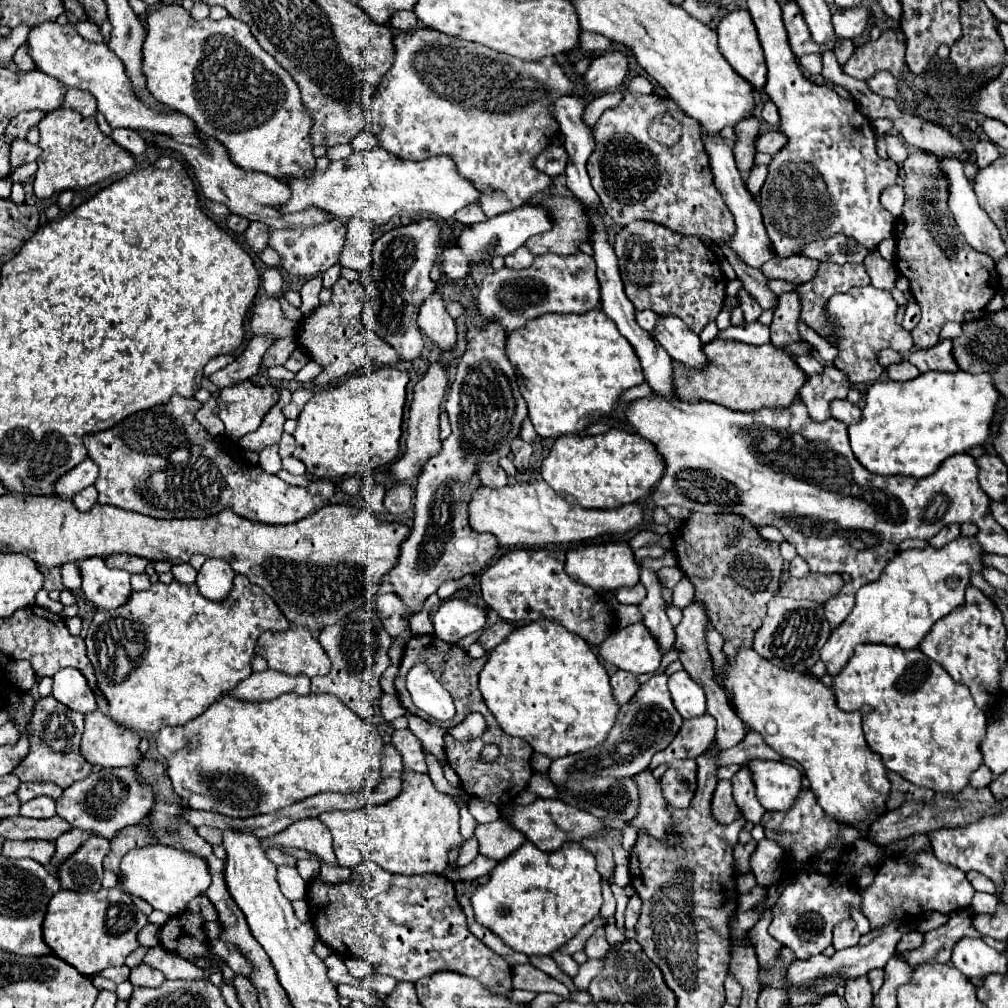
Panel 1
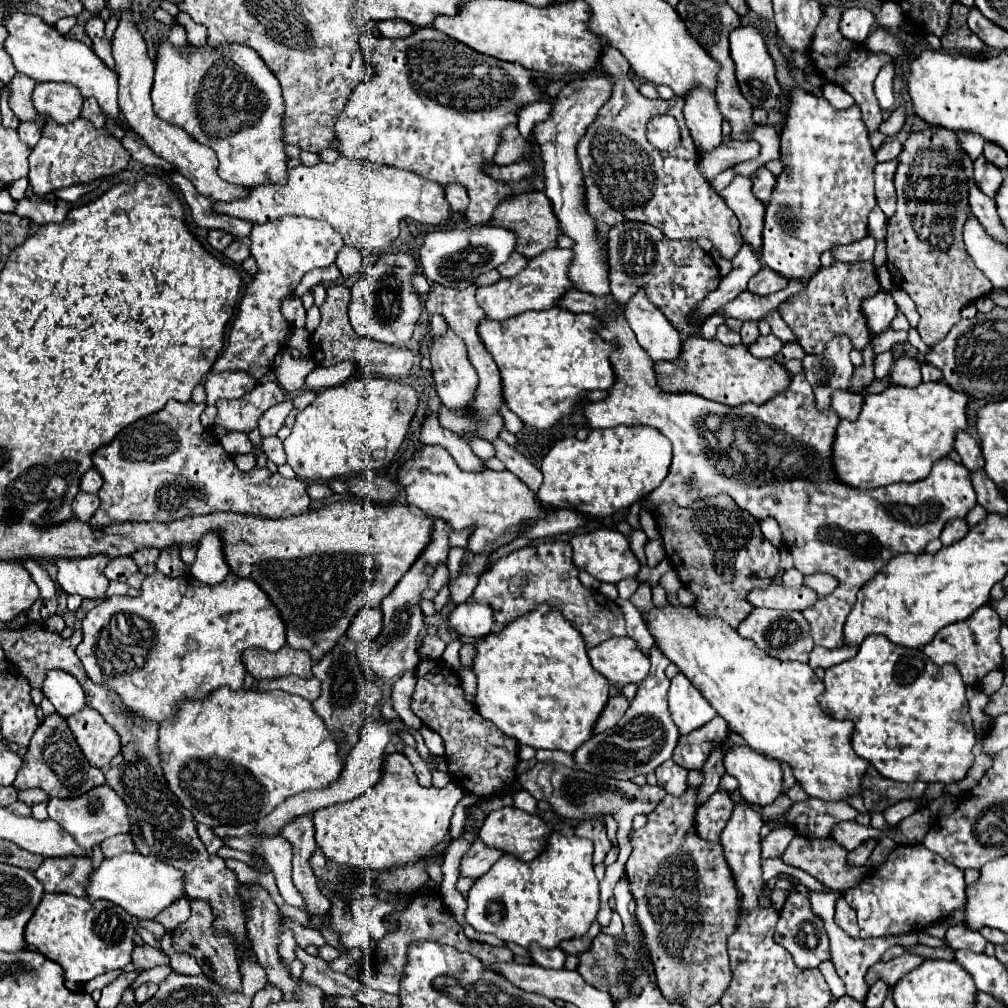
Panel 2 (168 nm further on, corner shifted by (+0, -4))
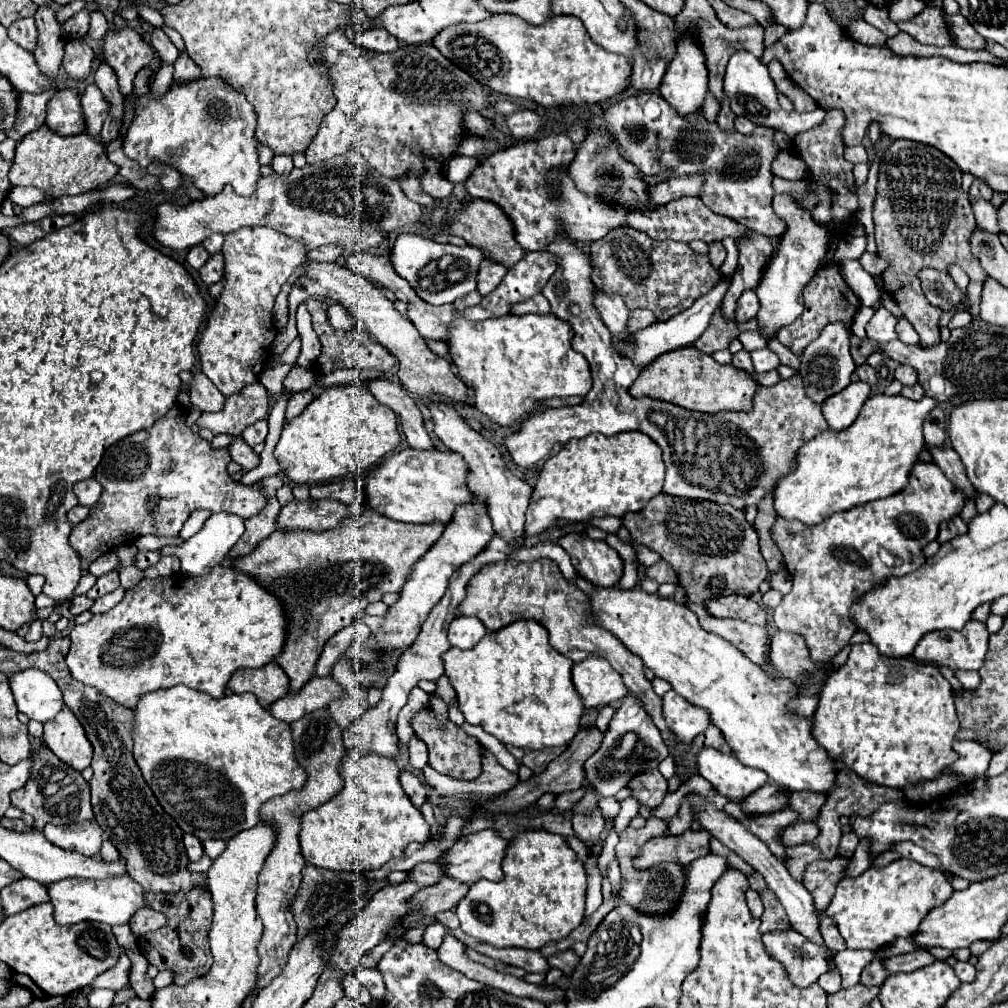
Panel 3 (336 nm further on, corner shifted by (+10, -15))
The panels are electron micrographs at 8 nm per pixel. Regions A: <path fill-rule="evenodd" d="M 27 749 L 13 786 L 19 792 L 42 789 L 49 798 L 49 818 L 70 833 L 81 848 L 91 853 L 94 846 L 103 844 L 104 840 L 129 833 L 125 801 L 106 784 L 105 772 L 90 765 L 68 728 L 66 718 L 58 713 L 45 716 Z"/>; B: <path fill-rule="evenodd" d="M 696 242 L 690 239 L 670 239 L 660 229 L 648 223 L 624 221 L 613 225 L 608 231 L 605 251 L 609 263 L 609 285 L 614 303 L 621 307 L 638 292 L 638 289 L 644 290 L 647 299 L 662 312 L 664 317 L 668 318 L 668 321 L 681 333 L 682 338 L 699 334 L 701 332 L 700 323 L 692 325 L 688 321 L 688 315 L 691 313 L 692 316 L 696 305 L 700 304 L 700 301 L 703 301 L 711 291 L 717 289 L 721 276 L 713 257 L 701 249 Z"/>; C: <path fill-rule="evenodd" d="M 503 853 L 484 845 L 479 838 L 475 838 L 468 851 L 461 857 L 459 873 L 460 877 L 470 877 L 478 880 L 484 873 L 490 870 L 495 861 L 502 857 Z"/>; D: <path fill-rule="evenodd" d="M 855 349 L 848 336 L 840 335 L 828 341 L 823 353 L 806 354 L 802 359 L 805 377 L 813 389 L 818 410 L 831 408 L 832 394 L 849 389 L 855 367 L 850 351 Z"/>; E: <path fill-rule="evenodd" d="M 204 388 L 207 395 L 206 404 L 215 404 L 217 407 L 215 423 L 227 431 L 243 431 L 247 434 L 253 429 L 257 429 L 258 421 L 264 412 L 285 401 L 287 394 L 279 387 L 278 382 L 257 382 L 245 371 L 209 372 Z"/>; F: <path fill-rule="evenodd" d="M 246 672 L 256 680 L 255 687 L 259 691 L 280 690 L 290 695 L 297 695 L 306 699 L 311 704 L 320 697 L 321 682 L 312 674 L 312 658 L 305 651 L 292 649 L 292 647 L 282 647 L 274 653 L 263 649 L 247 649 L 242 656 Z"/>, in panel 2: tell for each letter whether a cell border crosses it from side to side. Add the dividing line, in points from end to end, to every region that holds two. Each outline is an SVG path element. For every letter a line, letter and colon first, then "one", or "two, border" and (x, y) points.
A: two, border (105, 784), (97, 785), (79, 796), (71, 798), (52, 797), (49, 799)
B: one
C: one
D: one
E: two, border (257, 382), (248, 392), (238, 398), (221, 398), (215, 404)
F: two, border (313, 676), (300, 677), (296, 674), (288, 674), (280, 678), (256, 682)

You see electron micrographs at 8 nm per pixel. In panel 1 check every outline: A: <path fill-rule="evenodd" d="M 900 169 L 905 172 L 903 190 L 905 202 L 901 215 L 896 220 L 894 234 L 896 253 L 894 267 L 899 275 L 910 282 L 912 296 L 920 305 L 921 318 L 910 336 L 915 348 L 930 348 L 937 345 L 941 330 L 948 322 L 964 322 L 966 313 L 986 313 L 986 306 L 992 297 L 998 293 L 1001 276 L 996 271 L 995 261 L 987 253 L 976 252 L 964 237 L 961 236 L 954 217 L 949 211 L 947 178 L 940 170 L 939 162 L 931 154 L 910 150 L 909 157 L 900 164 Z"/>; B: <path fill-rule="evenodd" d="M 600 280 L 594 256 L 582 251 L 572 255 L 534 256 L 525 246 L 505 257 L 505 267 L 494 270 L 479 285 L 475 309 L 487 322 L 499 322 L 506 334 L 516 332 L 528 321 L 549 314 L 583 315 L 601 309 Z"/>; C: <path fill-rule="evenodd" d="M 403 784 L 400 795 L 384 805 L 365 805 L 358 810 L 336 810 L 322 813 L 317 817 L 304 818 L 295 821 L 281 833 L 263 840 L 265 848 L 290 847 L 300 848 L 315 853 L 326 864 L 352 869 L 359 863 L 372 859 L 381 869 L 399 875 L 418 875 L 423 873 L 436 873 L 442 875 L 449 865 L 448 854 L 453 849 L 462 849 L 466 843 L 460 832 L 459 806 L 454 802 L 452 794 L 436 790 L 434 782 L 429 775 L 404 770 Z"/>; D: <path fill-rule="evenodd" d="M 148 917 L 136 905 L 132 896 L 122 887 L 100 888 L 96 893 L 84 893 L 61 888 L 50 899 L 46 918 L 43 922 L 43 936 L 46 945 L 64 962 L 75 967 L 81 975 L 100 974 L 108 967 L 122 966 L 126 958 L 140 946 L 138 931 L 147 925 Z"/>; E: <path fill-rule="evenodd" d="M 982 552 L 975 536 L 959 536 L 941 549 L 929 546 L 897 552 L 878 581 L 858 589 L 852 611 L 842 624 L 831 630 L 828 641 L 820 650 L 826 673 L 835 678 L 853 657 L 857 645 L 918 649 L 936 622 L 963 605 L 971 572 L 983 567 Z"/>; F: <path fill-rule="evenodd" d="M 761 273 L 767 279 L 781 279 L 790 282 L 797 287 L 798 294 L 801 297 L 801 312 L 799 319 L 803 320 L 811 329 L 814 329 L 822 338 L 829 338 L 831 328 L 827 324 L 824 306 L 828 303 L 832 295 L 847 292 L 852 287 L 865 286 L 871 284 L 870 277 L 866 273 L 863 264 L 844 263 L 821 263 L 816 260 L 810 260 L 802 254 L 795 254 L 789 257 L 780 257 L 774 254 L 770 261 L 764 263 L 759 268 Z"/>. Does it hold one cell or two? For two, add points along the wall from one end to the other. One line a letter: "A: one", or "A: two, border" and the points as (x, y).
A: one
B: two, border (535, 256), (526, 268), (516, 269), (505, 266)
C: two, border (319, 816), (318, 818), (331, 835), (331, 848), (337, 863)
D: one
E: one
F: two, border (821, 263), (815, 275), (797, 287)

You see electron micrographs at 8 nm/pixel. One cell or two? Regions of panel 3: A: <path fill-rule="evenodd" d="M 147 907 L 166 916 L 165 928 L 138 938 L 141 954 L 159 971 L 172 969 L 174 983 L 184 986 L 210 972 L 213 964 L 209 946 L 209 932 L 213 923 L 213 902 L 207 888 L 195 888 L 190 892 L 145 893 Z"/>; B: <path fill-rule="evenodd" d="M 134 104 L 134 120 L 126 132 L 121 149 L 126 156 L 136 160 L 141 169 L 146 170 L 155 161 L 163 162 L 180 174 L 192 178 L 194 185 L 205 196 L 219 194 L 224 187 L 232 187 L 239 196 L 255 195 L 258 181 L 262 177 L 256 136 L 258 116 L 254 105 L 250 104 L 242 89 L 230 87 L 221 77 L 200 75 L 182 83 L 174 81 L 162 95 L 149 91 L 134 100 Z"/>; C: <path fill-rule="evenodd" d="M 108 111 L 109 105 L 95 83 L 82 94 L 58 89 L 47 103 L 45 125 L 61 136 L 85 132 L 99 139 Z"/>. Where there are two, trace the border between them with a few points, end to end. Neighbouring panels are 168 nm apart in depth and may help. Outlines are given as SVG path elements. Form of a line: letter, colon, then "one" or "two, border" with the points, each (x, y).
A: one
B: one
C: two, border (80, 94), (80, 106), (85, 123), (85, 131)

